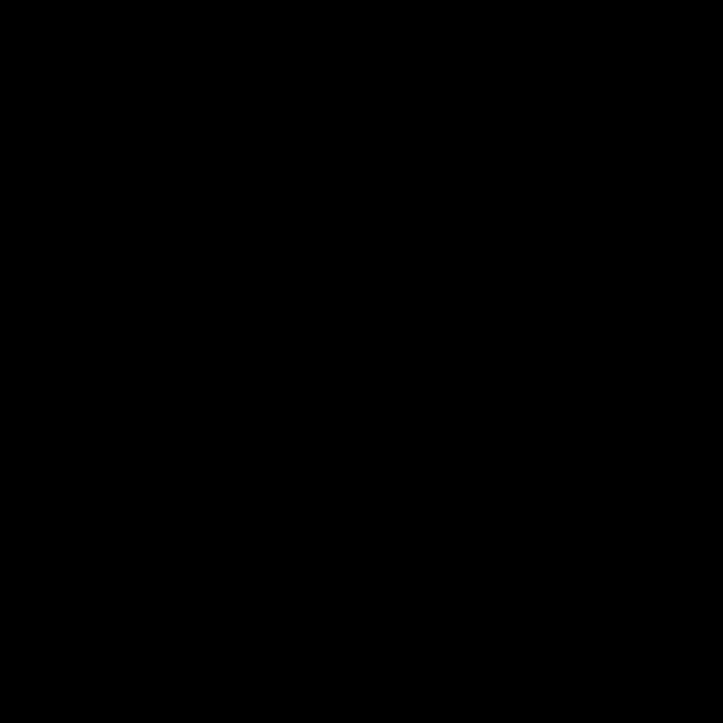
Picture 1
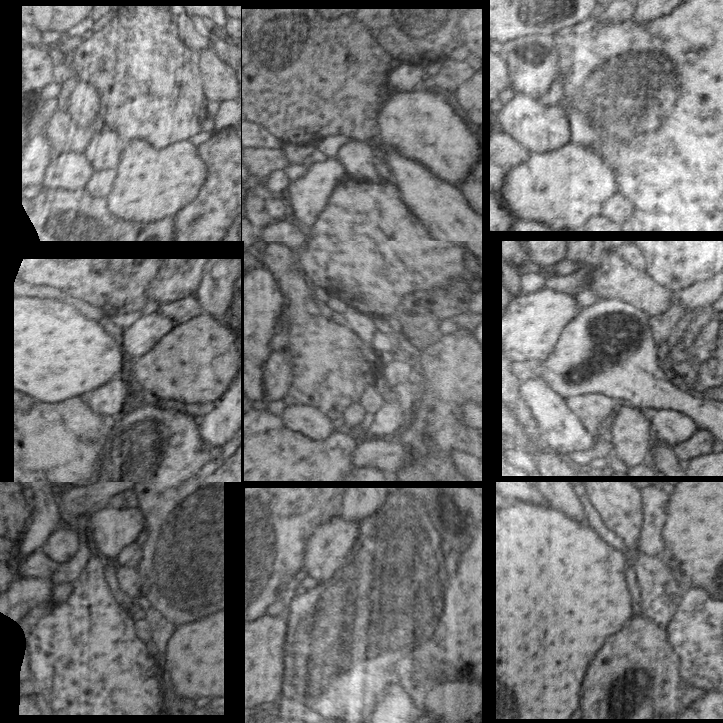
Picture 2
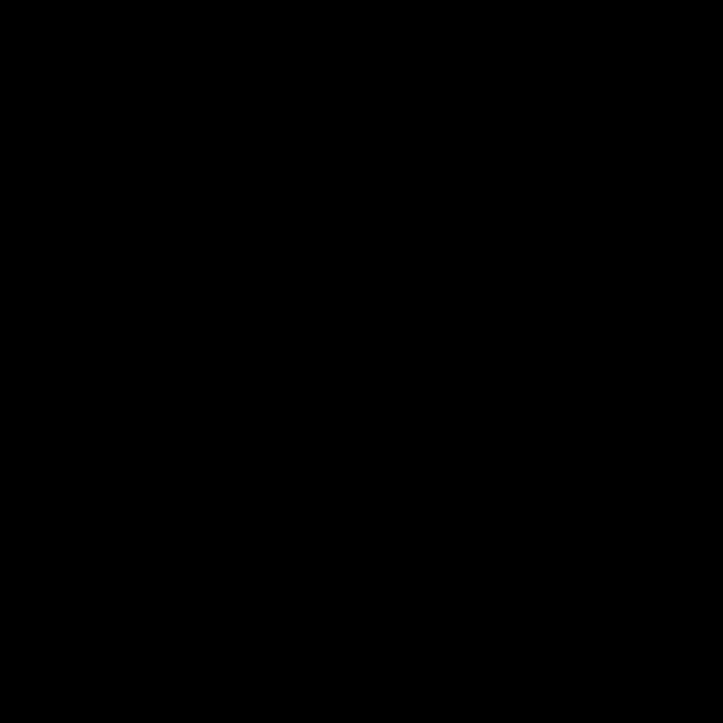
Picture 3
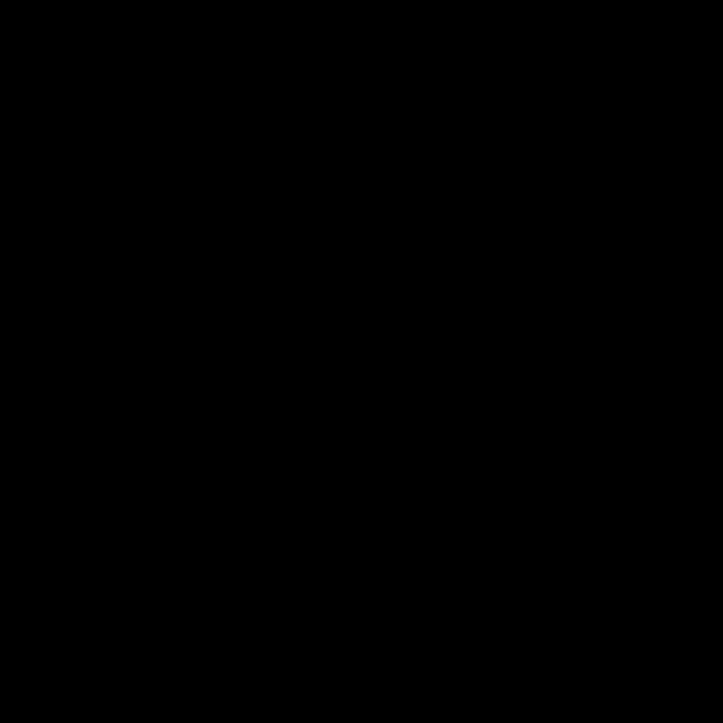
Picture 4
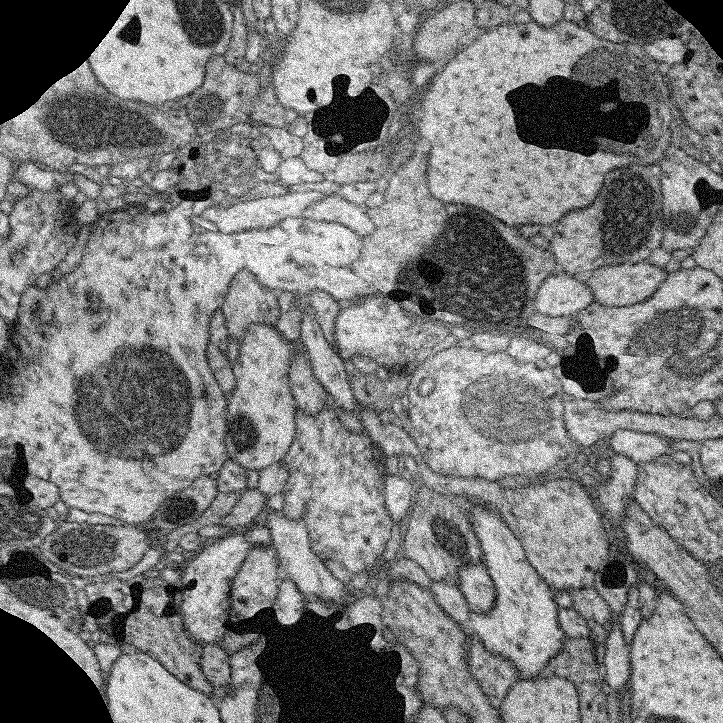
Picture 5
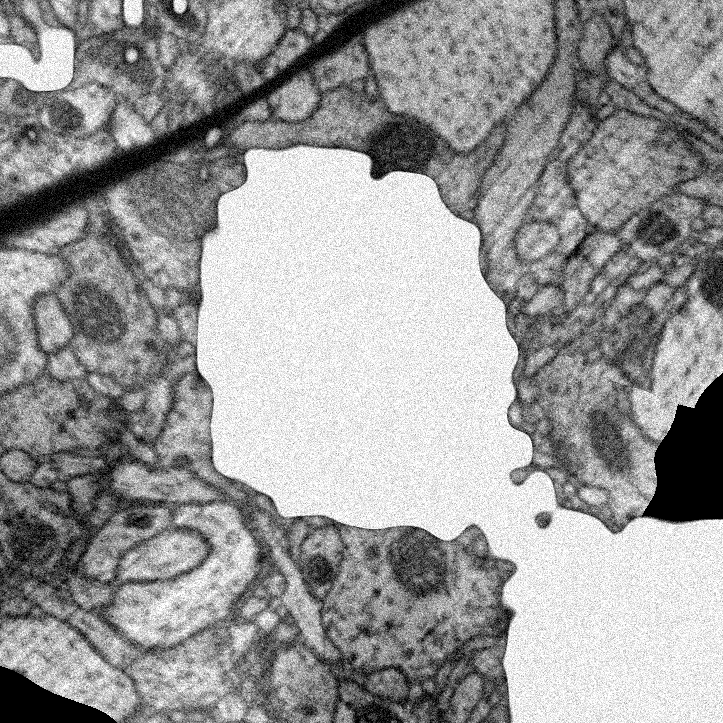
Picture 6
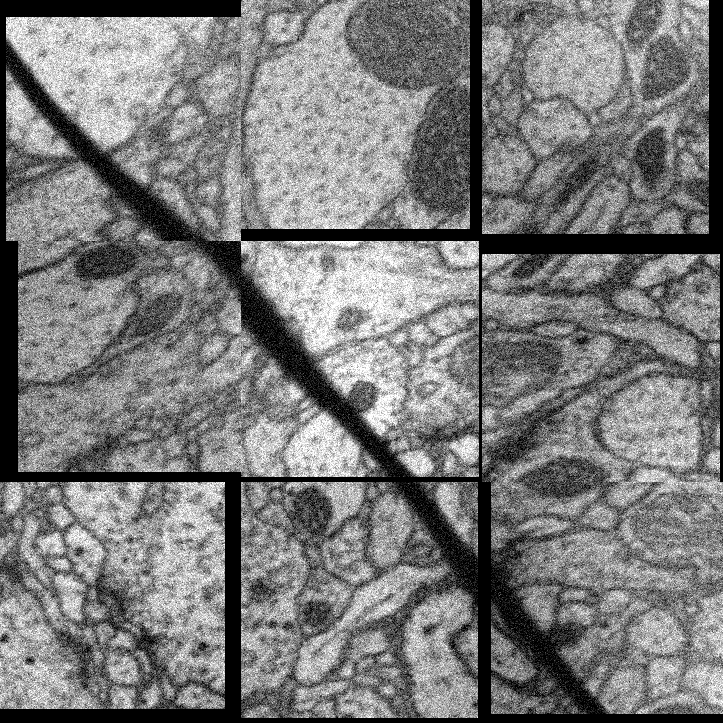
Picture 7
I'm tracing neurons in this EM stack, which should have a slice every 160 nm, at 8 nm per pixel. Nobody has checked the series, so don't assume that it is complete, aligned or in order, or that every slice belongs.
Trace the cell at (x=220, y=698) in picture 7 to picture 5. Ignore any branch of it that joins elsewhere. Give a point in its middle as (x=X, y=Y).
(x=41, y=492)

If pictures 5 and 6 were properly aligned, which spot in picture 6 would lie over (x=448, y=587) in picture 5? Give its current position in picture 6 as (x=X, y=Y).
(x=80, y=368)

